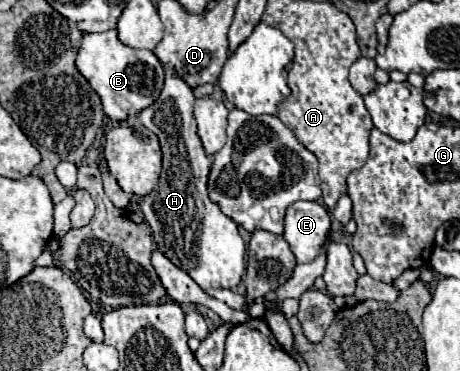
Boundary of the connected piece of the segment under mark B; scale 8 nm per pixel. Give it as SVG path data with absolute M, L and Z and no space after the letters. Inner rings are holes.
M116 30L102 34L84 34L80 52L76 56L76 68L102 98L104 114L116 122L122 122L128 116L152 106L164 86L164 68L160 60L156 60L156 54L150 50L134 50L130 46L124 46L118 40Z

